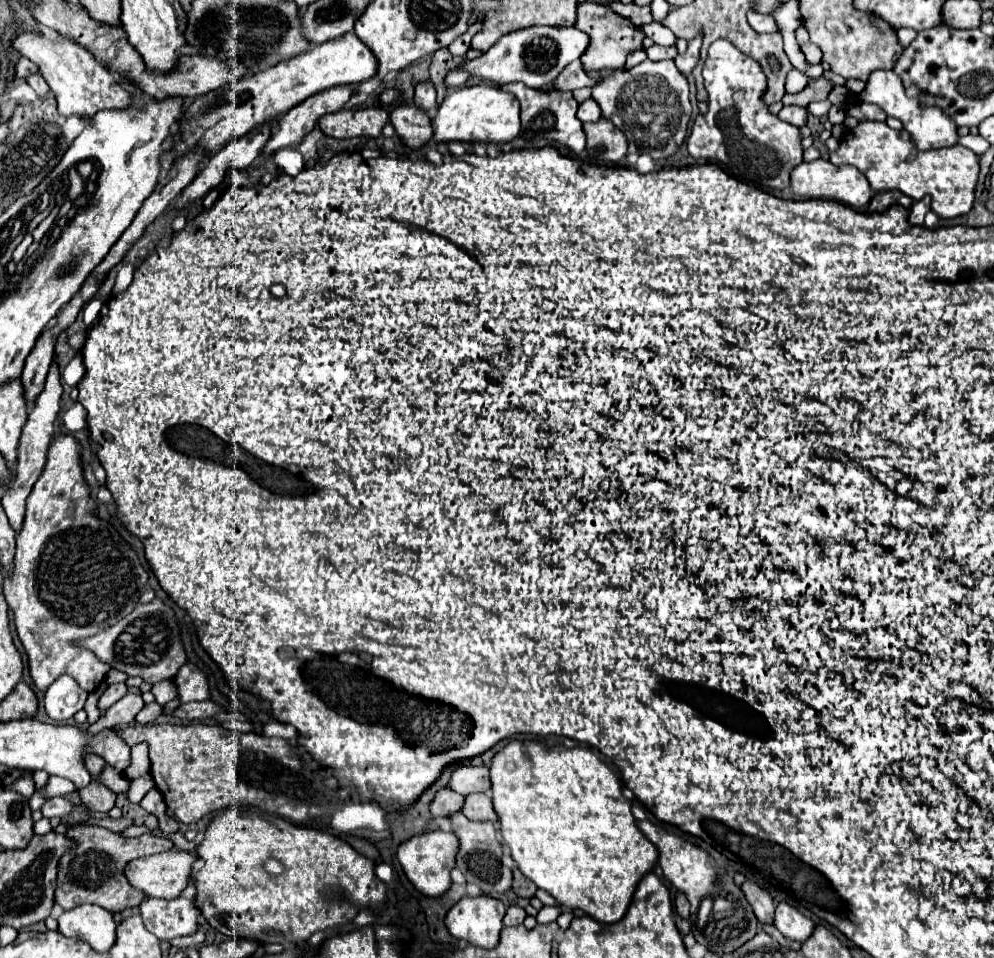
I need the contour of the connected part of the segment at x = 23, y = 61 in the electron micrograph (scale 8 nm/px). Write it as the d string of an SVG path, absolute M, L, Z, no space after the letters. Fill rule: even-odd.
M19 58L15 72L17 72L17 78L27 78L29 74L39 74L39 68L35 68L35 64L29 62L27 58Z

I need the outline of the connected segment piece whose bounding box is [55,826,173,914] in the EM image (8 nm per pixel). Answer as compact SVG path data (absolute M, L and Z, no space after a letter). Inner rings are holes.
M73 826L67 832L69 838L77 842L75 850L69 850L59 860L59 874L57 874L57 890L55 890L55 902L63 910L71 910L81 904L97 904L101 908L107 908L109 912L121 912L127 908L137 908L143 898L147 896L139 890L135 890L129 880L125 880L125 866L141 856L165 852L173 848L173 842L169 838L157 838L151 834L143 834L139 838L123 838L107 828L101 826Z

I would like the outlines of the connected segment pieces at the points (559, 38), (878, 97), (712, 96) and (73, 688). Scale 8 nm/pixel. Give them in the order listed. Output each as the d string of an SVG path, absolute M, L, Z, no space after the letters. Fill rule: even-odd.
M529 26L529 28L523 28L519 32L511 32L507 36L503 36L495 46L491 46L485 54L481 54L479 58L475 60L469 60L469 58L463 58L463 62L455 68L455 70L463 70L467 72L471 78L481 78L483 82L489 82L489 84L495 84L495 86L501 86L501 84L507 84L507 82L523 82L525 86L529 88L543 88L551 82L555 82L555 78L561 74L561 70L573 62L573 60L579 60L587 48L589 40L587 40L587 34L583 34L581 30L577 28L551 28L551 26Z
M877 70L869 76L865 90L861 94L855 94L857 100L861 102L869 102L869 104L877 104L879 108L885 110L887 116L899 118L903 122L903 128L909 132L915 148L919 150L933 150L933 148L945 148L945 146L953 146L957 142L957 128L953 124L953 120L943 114L939 108L921 108L921 104L913 98L909 98L903 90L903 84L899 80L899 76L895 76L893 72L887 70Z
M715 40L703 68L705 90L709 94L709 112L699 114L687 138L687 150L697 160L719 162L733 178L763 190L783 190L789 186L789 174L803 162L799 128L781 122L769 114L761 96L767 88L759 64L739 52L727 40Z
M59 676L59 680L55 680L55 684L45 692L45 710L49 718L63 722L73 718L73 714L83 708L85 700L87 692L83 692L71 676Z

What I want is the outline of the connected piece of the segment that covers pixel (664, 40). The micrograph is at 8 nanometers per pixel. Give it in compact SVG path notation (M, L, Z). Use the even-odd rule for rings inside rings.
M643 24L641 28L659 46L675 46L677 44L677 36L663 24Z

